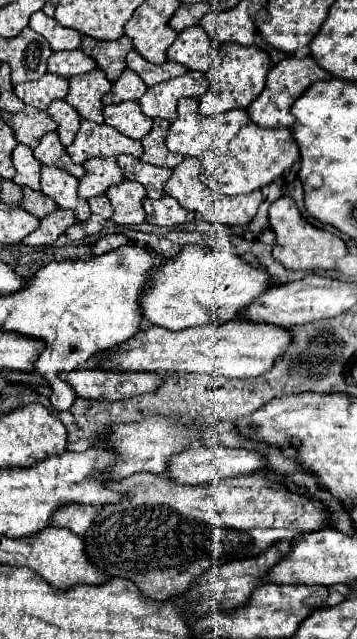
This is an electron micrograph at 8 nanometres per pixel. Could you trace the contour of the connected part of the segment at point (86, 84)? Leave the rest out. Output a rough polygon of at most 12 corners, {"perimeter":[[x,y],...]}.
{"perimeter":[[100,68],[72,76],[64,98],[78,114],[104,124],[110,82]]}

